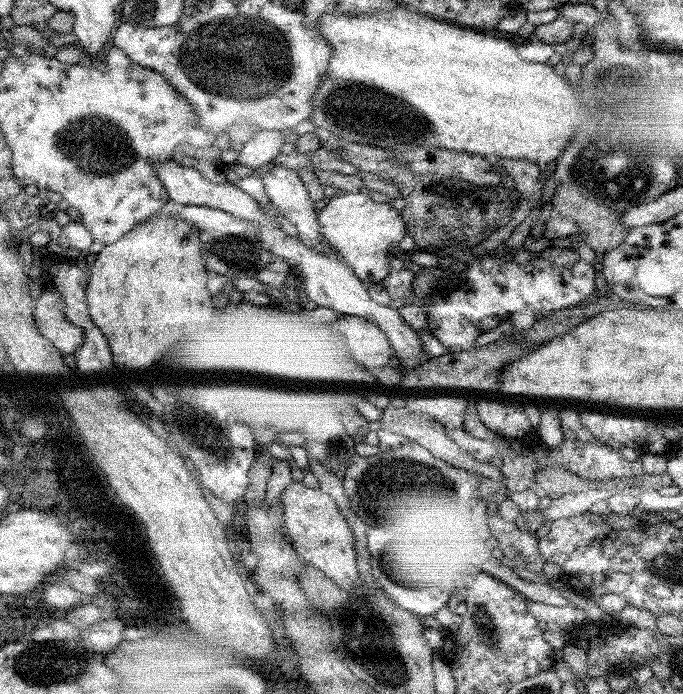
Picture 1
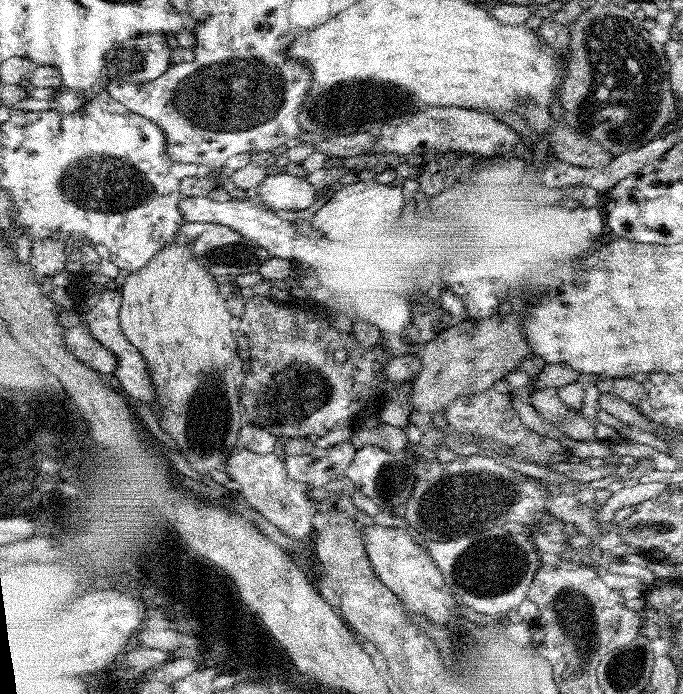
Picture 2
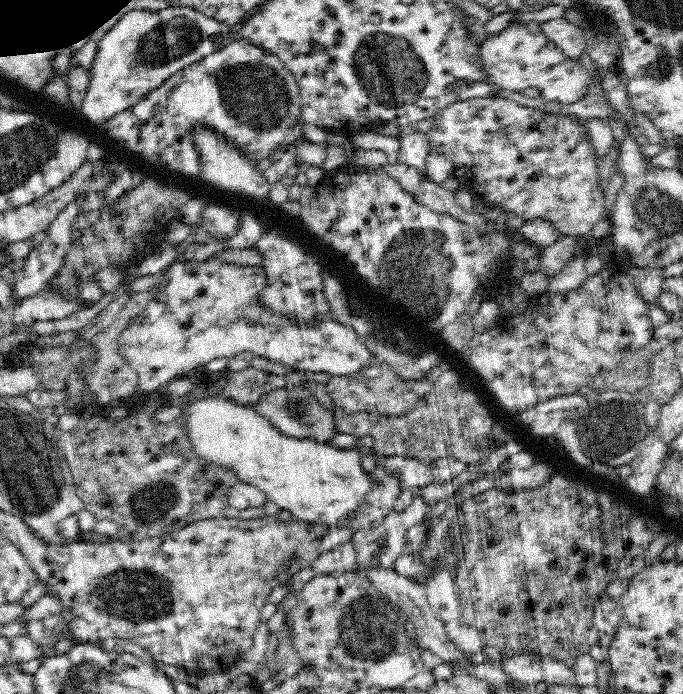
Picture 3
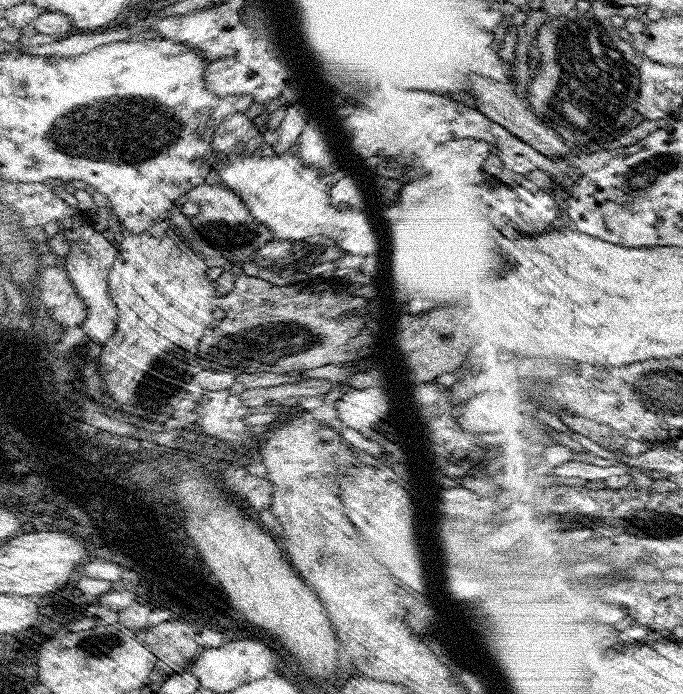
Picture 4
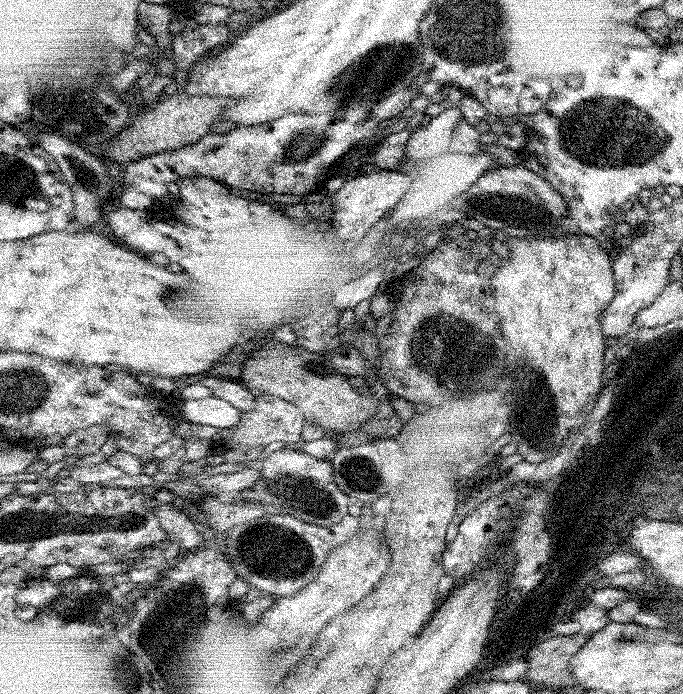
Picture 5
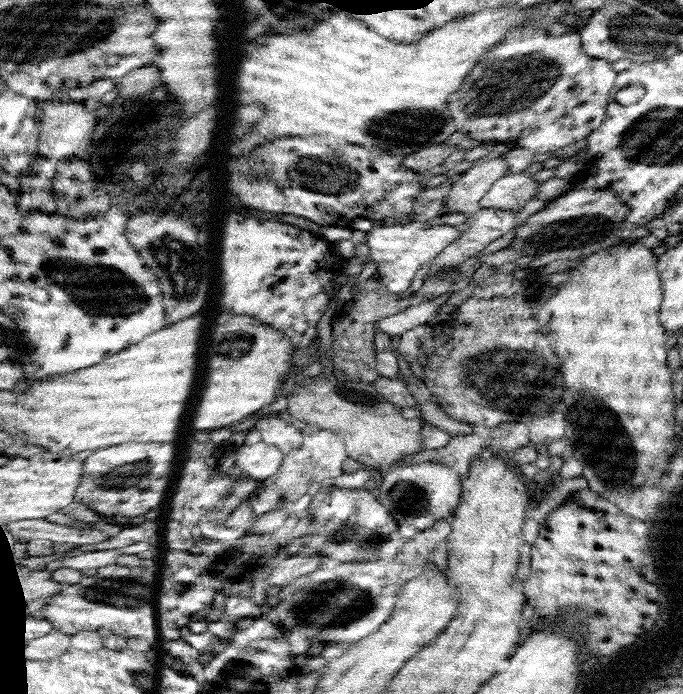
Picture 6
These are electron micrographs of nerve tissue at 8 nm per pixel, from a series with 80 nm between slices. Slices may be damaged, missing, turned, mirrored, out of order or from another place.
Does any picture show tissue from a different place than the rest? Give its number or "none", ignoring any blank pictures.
3

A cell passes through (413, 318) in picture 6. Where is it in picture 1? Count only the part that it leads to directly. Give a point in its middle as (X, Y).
(366, 343)

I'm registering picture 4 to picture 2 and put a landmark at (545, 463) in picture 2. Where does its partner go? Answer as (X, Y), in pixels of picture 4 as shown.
(464, 464)

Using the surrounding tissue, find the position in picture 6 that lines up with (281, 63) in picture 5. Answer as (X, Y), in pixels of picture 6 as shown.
(287, 84)

